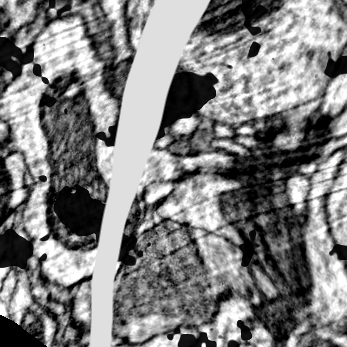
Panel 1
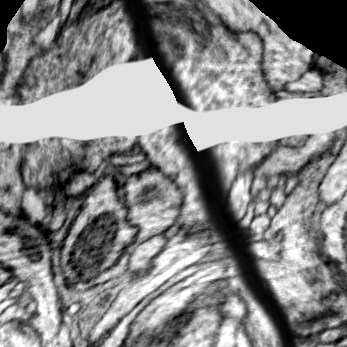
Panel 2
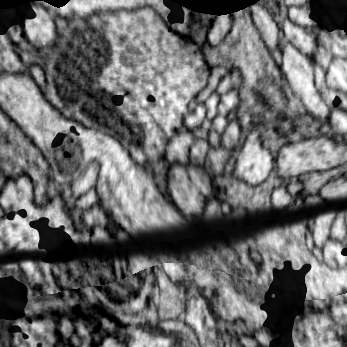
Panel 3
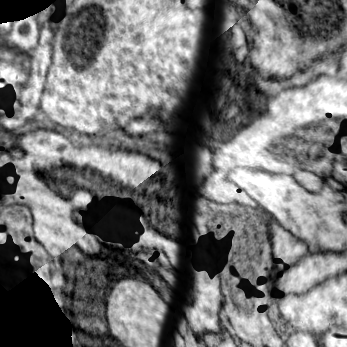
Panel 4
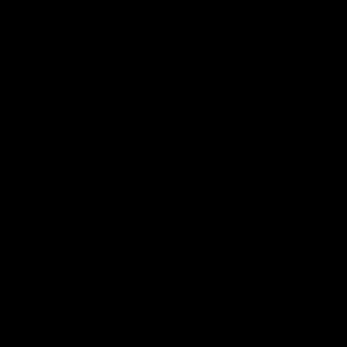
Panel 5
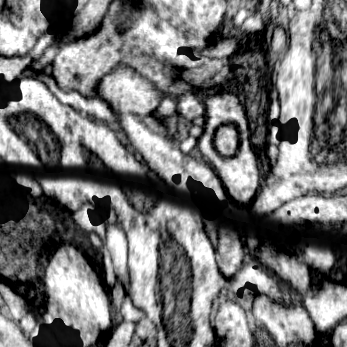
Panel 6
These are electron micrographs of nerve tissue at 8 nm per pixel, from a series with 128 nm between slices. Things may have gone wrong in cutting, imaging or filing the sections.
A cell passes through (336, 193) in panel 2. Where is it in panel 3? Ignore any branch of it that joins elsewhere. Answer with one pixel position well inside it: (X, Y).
(269, 32)

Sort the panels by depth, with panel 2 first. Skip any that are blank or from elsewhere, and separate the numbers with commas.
2, 3, 1, 4, 6

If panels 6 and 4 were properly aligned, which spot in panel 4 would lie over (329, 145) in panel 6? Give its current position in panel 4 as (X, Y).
(299, 42)

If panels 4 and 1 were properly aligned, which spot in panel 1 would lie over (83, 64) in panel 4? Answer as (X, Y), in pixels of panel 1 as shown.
(215, 21)

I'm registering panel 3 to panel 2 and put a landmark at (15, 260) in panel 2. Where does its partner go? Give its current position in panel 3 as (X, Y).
(36, 306)

